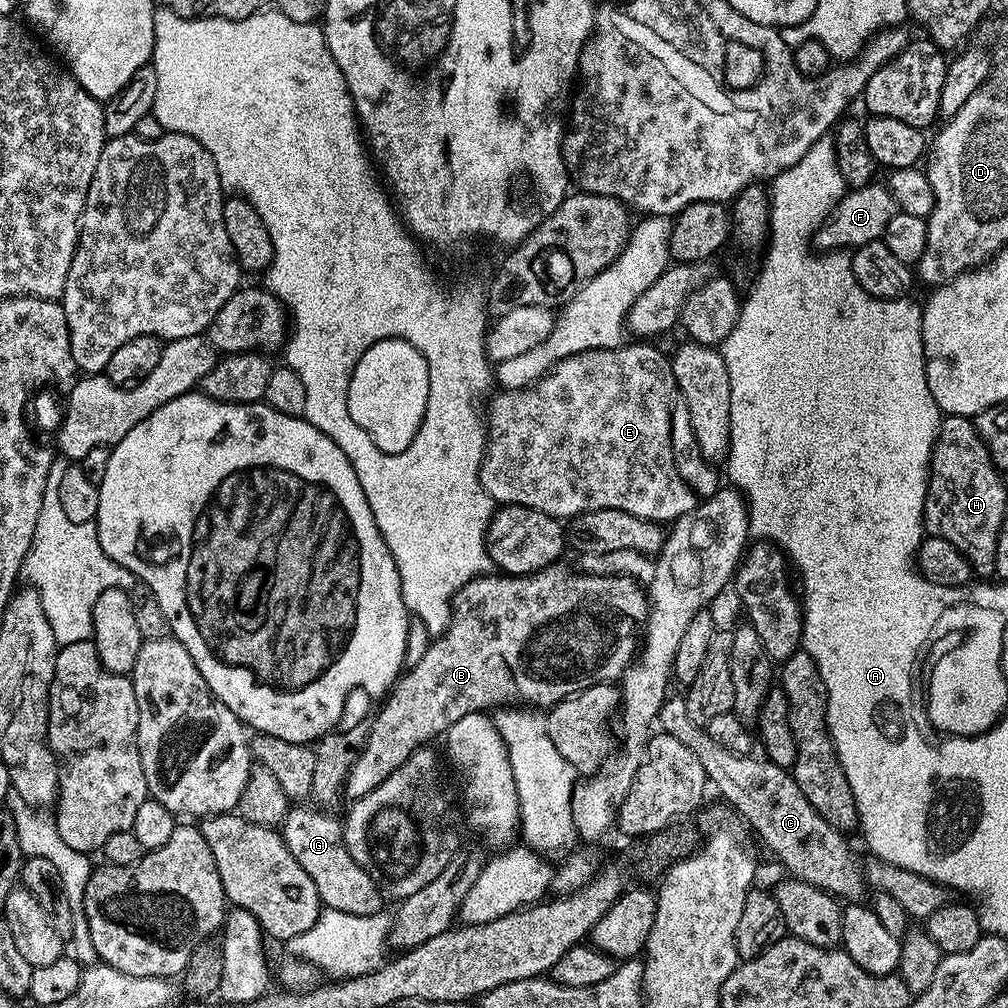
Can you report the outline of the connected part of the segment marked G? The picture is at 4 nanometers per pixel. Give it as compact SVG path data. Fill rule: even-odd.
M315 806L293 807L282 825L282 835L286 846L290 850L290 854L294 854L294 862L298 862L298 866L302 866L302 870L306 870L306 874L310 874L310 882L314 882L320 895L320 903L325 909L333 908L339 912L359 916L375 916L381 911L382 893L370 878L370 874L366 870L362 870L362 866L358 866L358 862L354 862L354 858L350 858L350 850L346 850L344 841L343 823L332 816L335 815Z

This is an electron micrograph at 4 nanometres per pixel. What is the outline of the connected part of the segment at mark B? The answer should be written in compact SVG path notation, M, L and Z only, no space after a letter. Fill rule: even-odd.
M557 562L548 568L531 572L525 576L485 574L466 582L466 586L462 586L462 590L458 590L456 597L452 599L452 620L449 622L447 630L435 637L431 641L432 645L421 654L420 661L412 669L409 667L397 679L387 693L380 713L371 717L372 725L369 737L366 738L365 748L357 756L348 780L344 783L345 797L349 801L361 800L363 796L370 794L370 790L382 786L382 782L386 782L386 778L390 778L390 774L394 774L394 770L398 770L398 766L402 766L402 762L406 762L406 758L410 758L410 754L414 754L419 748L431 745L435 736L443 737L448 728L454 726L454 722L458 722L458 718L466 718L466 714L496 710L501 706L527 706L533 710L547 710L553 704L565 700L567 696L574 696L577 692L586 690L590 686L619 681L629 664L633 663L638 652L638 645L642 640L642 625L647 621L649 605L645 589L630 576L599 576L593 572L575 571L571 572L564 562Z

